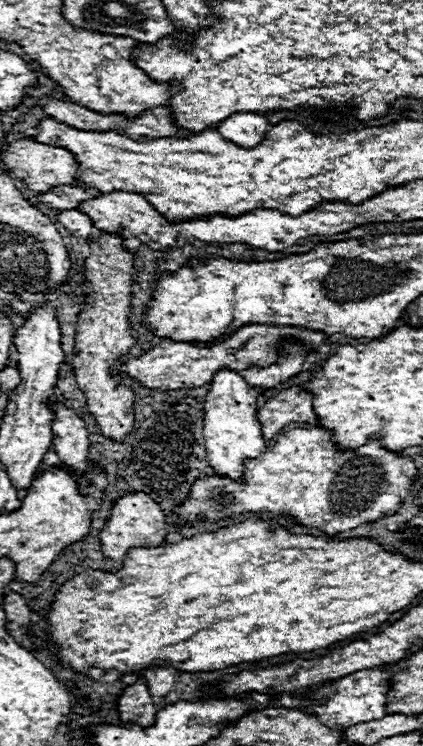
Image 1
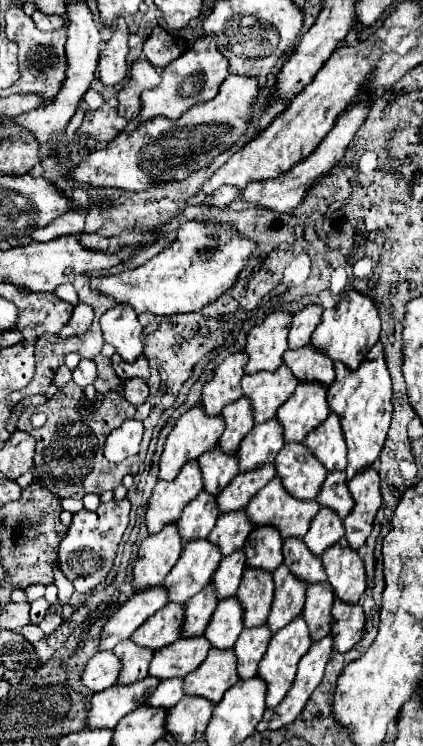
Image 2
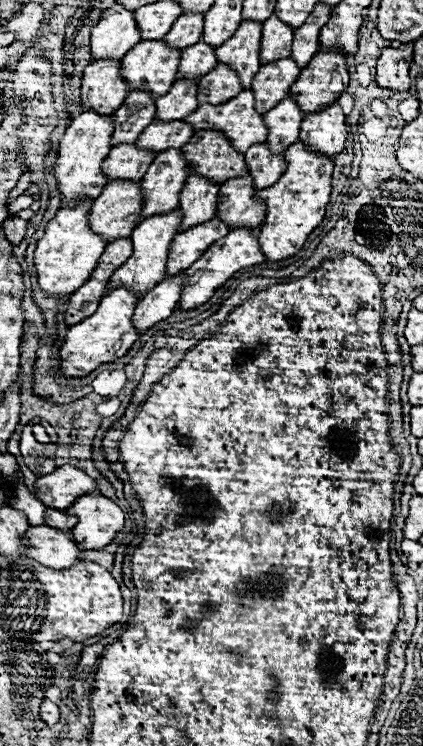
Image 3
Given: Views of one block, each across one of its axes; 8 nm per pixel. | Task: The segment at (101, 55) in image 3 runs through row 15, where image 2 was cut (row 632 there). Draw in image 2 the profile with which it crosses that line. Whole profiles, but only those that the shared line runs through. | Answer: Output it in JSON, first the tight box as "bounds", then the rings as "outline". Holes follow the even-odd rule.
{"bounds":[100,584,168,650],"outline":[[[162,584],[134,592],[134,596],[126,600],[104,626],[100,638],[100,650],[112,650],[120,640],[130,638],[132,632],[156,610],[160,610],[166,602],[168,602],[168,590],[162,588]]]}

